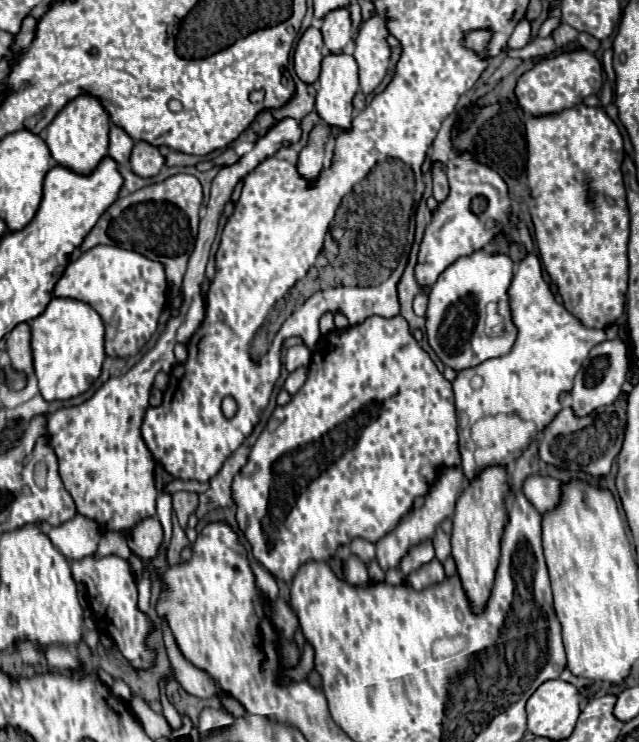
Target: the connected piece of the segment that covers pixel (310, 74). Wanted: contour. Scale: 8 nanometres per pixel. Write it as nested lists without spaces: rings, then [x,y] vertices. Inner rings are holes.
[[[308,27],[304,35],[300,37],[296,51],[294,51],[294,69],[296,75],[306,81],[314,83],[320,75],[320,63],[322,63],[322,33],[318,27]]]

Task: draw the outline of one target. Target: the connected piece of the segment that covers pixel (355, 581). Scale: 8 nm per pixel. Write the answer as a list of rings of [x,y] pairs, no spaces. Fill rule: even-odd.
[[[352,555],[346,563],[344,563],[344,577],[348,583],[352,585],[368,585],[368,571],[366,571],[366,565],[356,557]]]

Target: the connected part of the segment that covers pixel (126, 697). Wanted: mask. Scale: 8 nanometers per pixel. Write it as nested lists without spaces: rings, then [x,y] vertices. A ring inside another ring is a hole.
[[[116,679],[110,690],[115,697],[126,703],[130,702],[133,695],[129,686],[125,684],[121,679]]]

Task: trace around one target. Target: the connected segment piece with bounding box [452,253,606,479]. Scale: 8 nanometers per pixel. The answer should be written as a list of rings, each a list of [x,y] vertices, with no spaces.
[[[528,253],[516,267],[512,285],[508,289],[508,297],[510,297],[510,311],[512,311],[512,321],[518,329],[518,337],[510,349],[510,353],[502,355],[502,357],[494,357],[488,359],[476,367],[470,369],[462,369],[458,371],[456,379],[454,379],[454,395],[456,395],[456,413],[458,413],[458,435],[460,435],[460,455],[462,455],[462,469],[466,479],[474,479],[482,467],[474,461],[474,443],[470,439],[470,427],[488,415],[498,415],[498,413],[514,413],[524,421],[532,421],[536,425],[538,431],[542,431],[554,417],[556,413],[562,409],[560,407],[560,393],[570,393],[572,383],[574,383],[574,375],[578,373],[582,361],[588,357],[590,349],[598,343],[602,343],[606,339],[606,333],[602,329],[590,329],[584,327],[572,313],[566,311],[564,305],[560,305],[548,283],[542,277],[542,265],[536,253]]]

